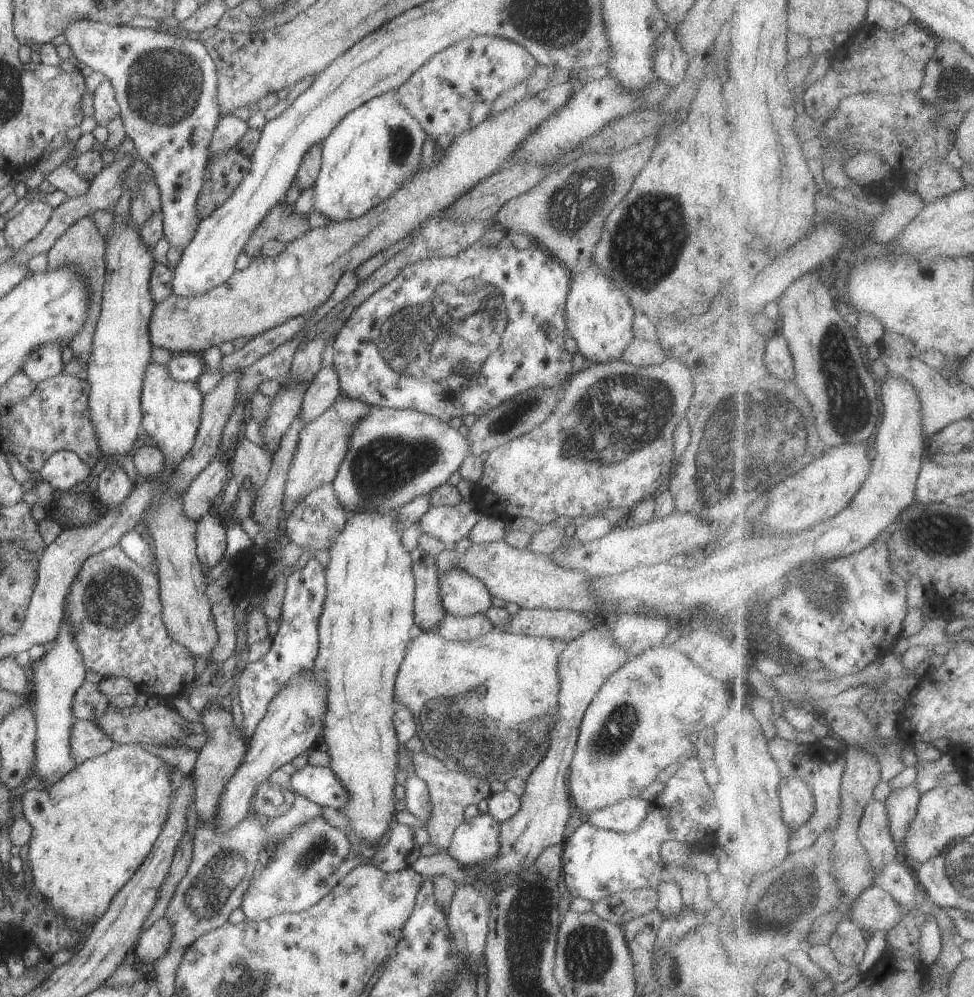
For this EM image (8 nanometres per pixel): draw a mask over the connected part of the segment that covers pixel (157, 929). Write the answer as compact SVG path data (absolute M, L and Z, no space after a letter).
M162 917L150 928L141 932L140 938L135 944L134 954L144 964L153 964L166 954L172 936L174 936L172 922L168 922L168 918Z

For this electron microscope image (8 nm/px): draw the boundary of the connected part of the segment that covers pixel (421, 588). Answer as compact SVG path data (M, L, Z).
M416 547L410 552L415 580L414 622L416 629L435 629L444 618L446 610L440 600L439 572L436 558L428 551Z

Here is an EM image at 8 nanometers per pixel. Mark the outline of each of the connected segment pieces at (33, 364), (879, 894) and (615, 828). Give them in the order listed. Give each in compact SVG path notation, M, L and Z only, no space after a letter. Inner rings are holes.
M56 342L44 344L36 348L22 364L22 372L32 380L32 382L44 381L62 373L64 370L64 360L62 360L62 349Z
M873 885L856 902L852 920L860 923L864 930L888 933L895 931L907 916L894 895Z
M627 797L589 814L587 821L598 829L616 833L632 833L647 815L648 802Z

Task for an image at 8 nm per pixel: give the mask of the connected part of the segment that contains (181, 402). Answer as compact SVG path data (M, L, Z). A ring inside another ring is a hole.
M148 363L141 390L142 430L154 440L154 445L156 444L160 452L162 452L164 464L170 468L171 473L188 456L188 452L194 446L194 439L196 438L201 419L202 402L203 394L196 387L196 384L193 382L176 382L170 376L166 365Z

